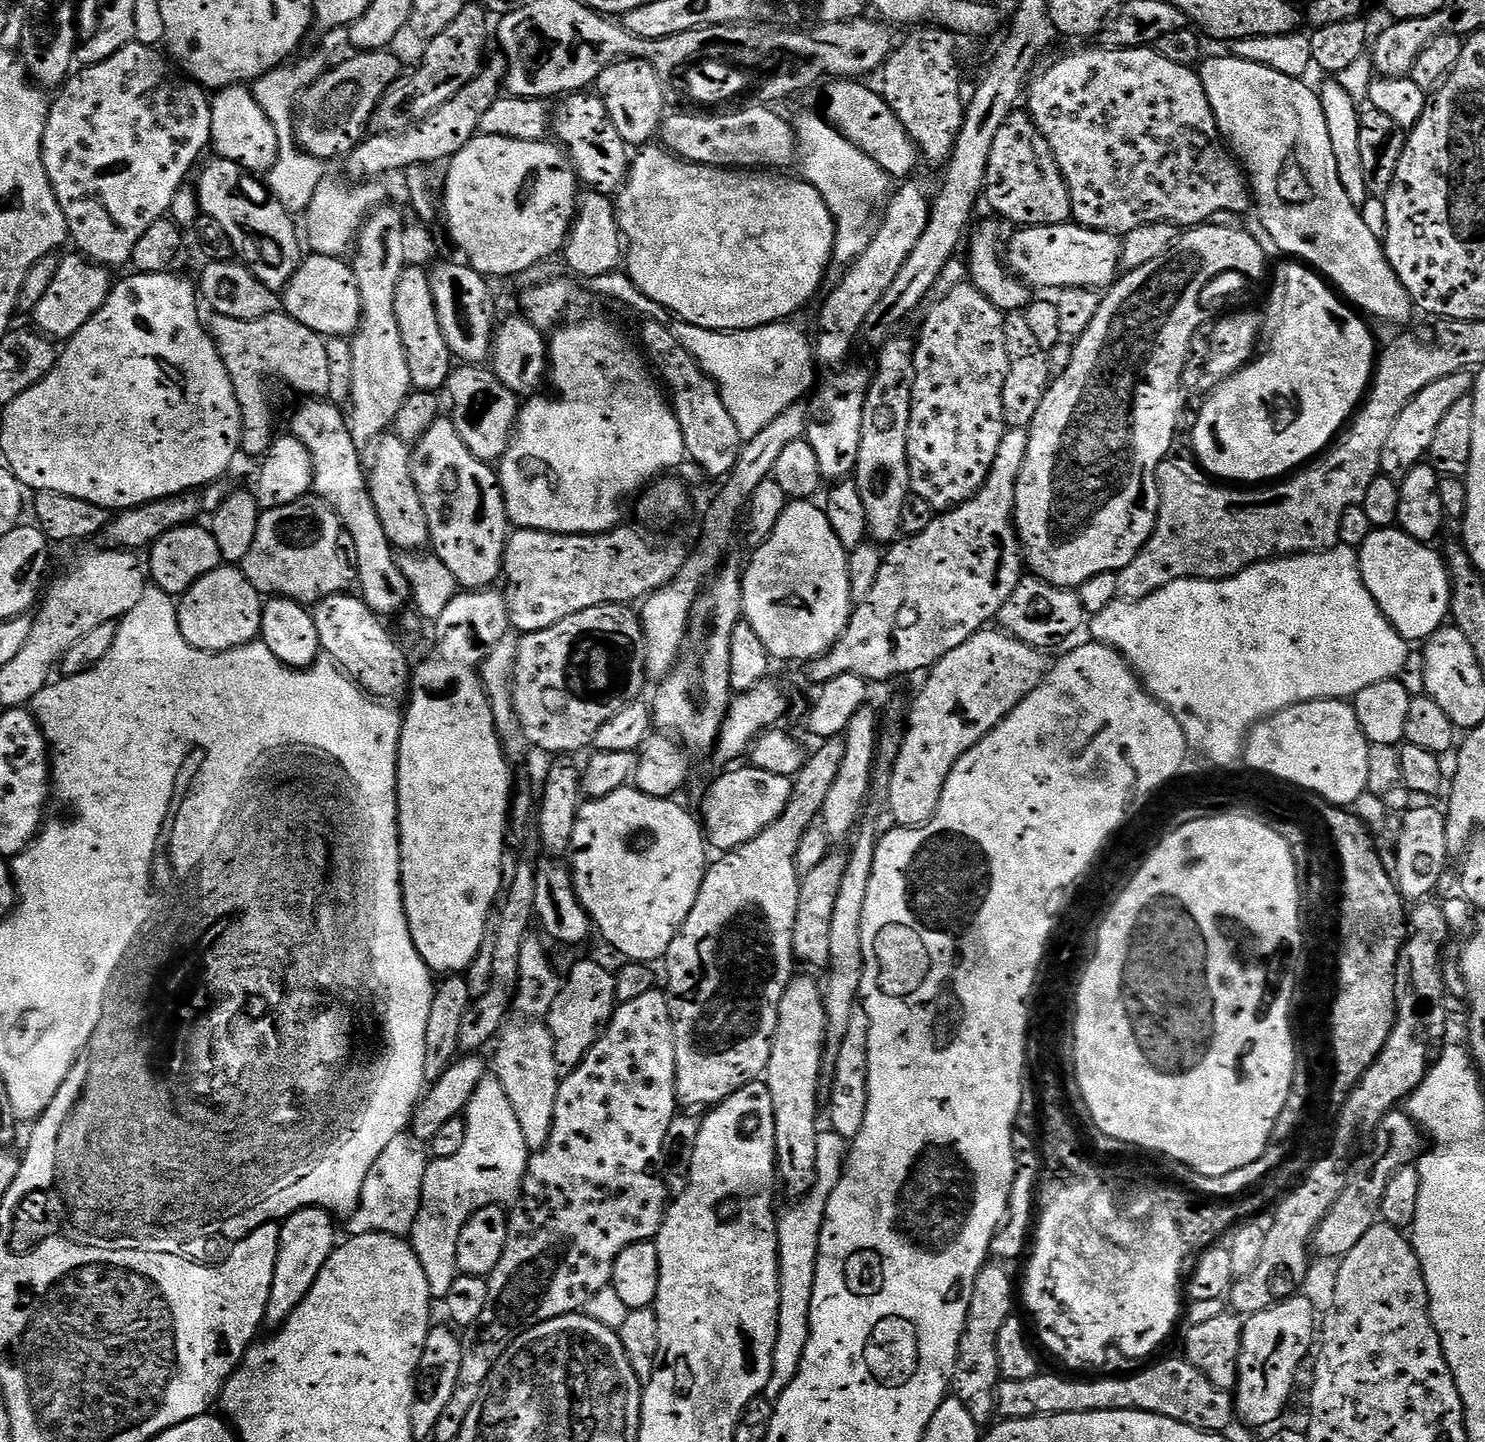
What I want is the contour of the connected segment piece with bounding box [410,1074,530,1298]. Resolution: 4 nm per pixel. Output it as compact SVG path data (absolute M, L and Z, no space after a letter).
M486 1074L482 1082L478 1082L478 1088L464 1107L462 1119L466 1126L466 1142L462 1142L458 1154L441 1160L433 1159L429 1163L422 1182L418 1218L410 1233L412 1249L416 1252L418 1262L422 1262L422 1270L426 1270L426 1282L430 1282L430 1294L434 1298L447 1296L450 1286L457 1278L456 1247L458 1234L462 1234L462 1226L474 1213L482 1210L482 1206L511 1206L519 1200L530 1155L526 1138L522 1138L522 1130L518 1126L518 1118L510 1107L510 1098L506 1098L506 1090L502 1090L502 1082L498 1082L495 1074Z

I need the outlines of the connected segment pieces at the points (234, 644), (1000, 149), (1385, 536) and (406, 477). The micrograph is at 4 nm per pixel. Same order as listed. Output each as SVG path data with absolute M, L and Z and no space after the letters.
M221 566L198 578L198 582L179 597L176 613L182 638L186 638L190 646L207 652L225 652L251 644L260 636L264 604L261 593L244 577L239 567Z
M1027 111L1013 112L995 135L982 196L1001 216L1001 221L1016 224L1012 226L1067 224L1072 220L1070 190L1054 158L1054 150L1050 150L1050 142L1046 142Z
M1393 526L1373 530L1360 544L1358 555L1366 590L1370 590L1374 602L1401 638L1423 642L1445 627L1452 606L1452 579L1439 551Z
M392 430L375 437L366 448L366 475L370 498L374 500L374 510L378 512L378 522L382 522L382 530L386 530L386 538L390 538L393 549L404 554L427 549L430 541L426 510L422 510L418 486L414 486L410 445L402 442L402 438L398 438Z

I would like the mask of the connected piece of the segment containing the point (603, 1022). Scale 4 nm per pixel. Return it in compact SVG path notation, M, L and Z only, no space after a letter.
M580 960L563 981L558 994L558 1002L550 1010L546 1023L554 1038L556 1064L562 1070L577 1068L594 1046L594 1042L604 1033L612 1015L616 1012L616 977L592 960Z

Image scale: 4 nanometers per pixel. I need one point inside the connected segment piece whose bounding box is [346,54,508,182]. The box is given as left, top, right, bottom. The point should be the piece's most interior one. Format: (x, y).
(439, 136)

